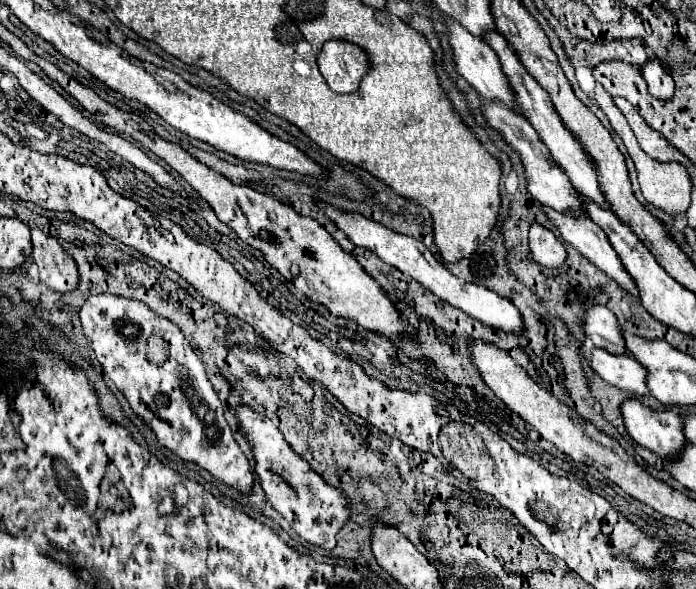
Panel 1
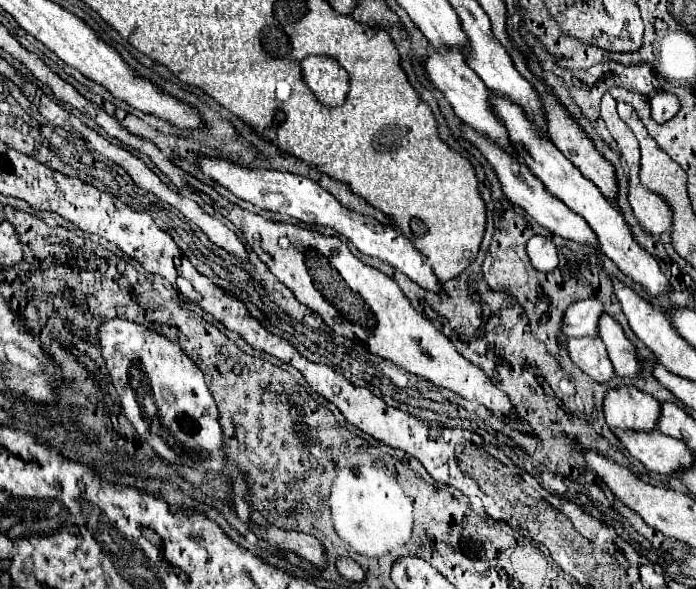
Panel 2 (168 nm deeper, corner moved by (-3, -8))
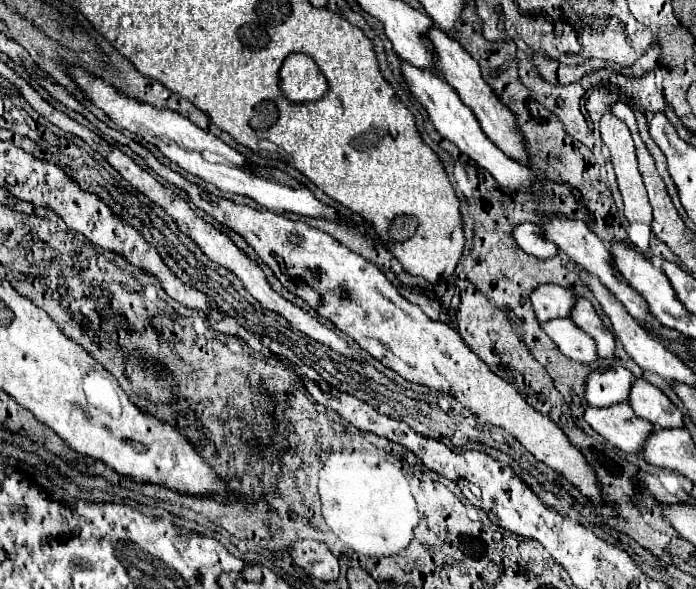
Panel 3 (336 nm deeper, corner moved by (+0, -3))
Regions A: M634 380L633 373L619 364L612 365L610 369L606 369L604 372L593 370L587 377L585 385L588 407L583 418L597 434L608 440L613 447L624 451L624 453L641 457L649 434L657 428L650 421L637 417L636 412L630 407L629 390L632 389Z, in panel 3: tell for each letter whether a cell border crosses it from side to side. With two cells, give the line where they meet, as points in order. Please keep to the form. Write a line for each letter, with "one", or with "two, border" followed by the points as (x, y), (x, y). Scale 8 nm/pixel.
A: two, border (628, 403), (619, 402), (602, 408), (594, 405), (588, 406)

